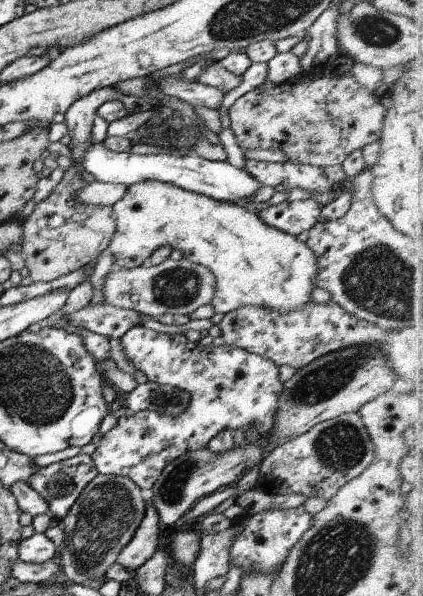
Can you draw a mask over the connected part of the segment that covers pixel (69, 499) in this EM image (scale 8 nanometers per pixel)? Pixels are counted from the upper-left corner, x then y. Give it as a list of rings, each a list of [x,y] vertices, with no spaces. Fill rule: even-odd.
[[[78,453],[73,458],[40,468],[30,476],[28,486],[46,500],[50,516],[54,522],[59,523],[80,496],[84,486],[96,474],[95,465],[89,456]]]

